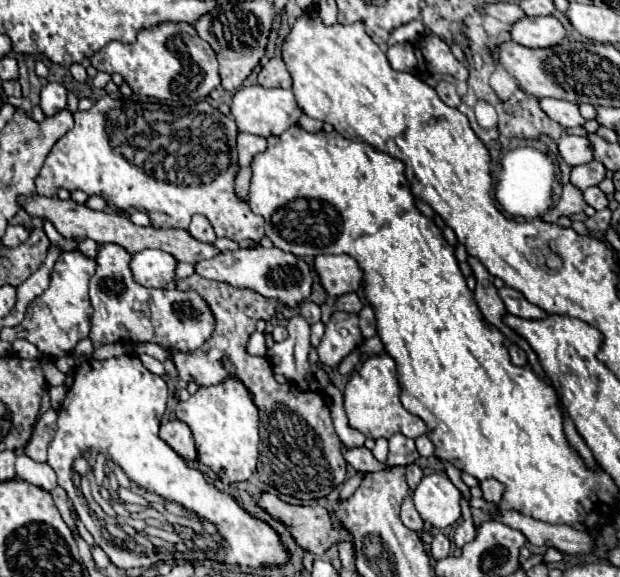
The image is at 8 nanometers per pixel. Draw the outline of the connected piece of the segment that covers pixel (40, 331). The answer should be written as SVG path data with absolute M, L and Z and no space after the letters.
M79 249L65 251L55 263L49 289L31 303L31 315L27 309L27 315L21 325L11 329L1 329L1 339L3 341L15 341L15 337L27 339L33 345L37 345L41 353L53 359L69 355L75 349L75 345L89 335L93 307L87 297L87 285L89 285L89 279L95 275L93 263L95 259L83 255Z

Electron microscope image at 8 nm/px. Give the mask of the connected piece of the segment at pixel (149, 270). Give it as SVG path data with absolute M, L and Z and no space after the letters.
M157 249L139 251L131 259L133 277L143 287L167 287L175 283L175 267L177 259L173 259L167 251Z

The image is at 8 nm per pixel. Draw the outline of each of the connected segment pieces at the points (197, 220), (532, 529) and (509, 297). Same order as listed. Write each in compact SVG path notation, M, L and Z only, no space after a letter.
M195 215L195 217L193 217L193 221L191 221L191 225L189 225L189 233L191 233L197 241L201 241L201 243L213 243L213 241L217 239L211 223L209 223L207 217L203 217L203 215Z
M493 511L491 517L501 519L501 523L521 531L527 537L527 541L537 547L555 547L561 553L583 555L583 553L589 553L595 545L591 535L587 535L585 531L577 531L569 525L551 525L551 523L521 515L517 511Z
M501 287L501 289L499 289L499 295L501 295L507 311L509 311L511 315L515 315L515 317L521 317L521 319L545 319L545 317L547 317L547 313L545 313L541 307L529 303L529 301L521 295L521 291L517 291L517 289Z

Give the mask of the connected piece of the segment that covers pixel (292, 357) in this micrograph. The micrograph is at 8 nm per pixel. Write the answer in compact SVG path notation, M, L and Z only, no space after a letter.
M295 313L287 323L287 331L289 337L283 343L275 343L267 351L267 359L275 373L283 373L291 383L297 383L311 371L307 363L307 353L311 349L309 323L301 313Z

